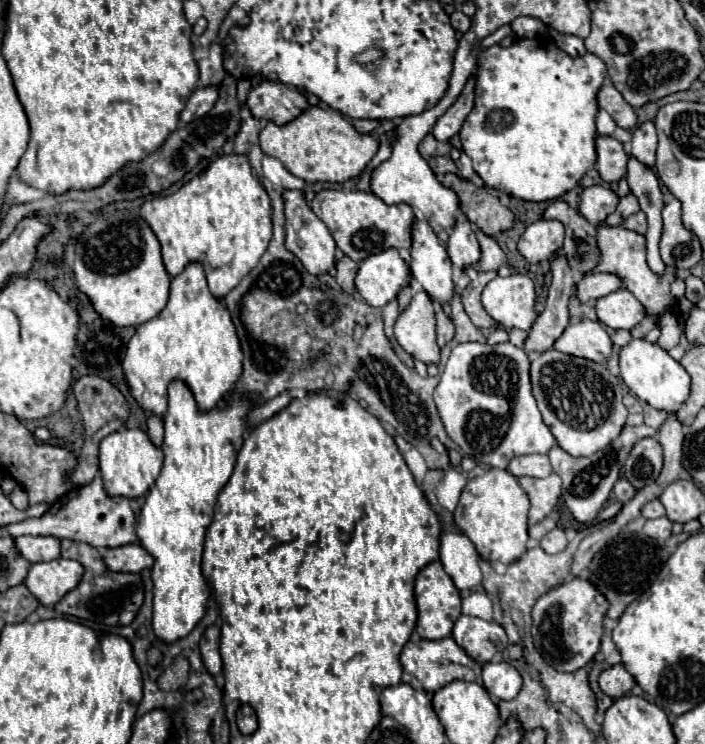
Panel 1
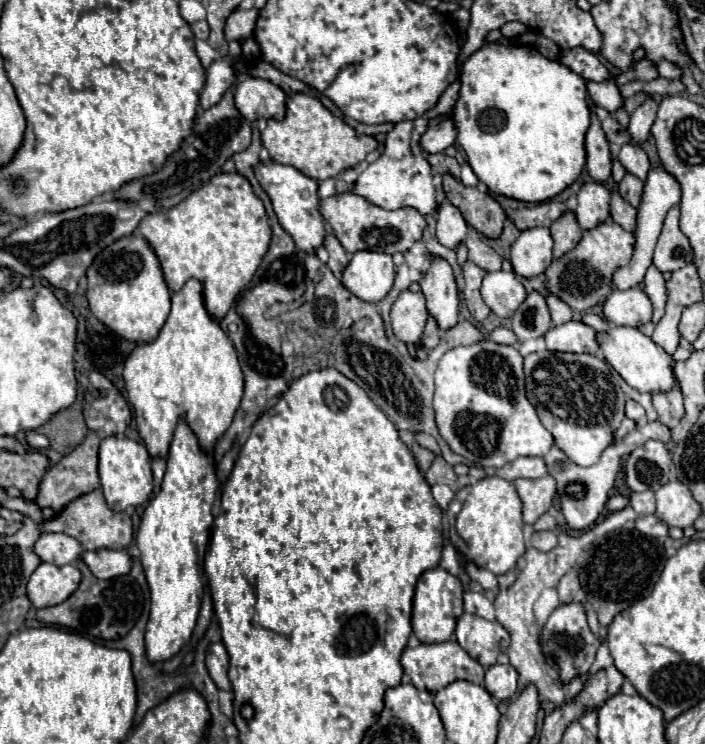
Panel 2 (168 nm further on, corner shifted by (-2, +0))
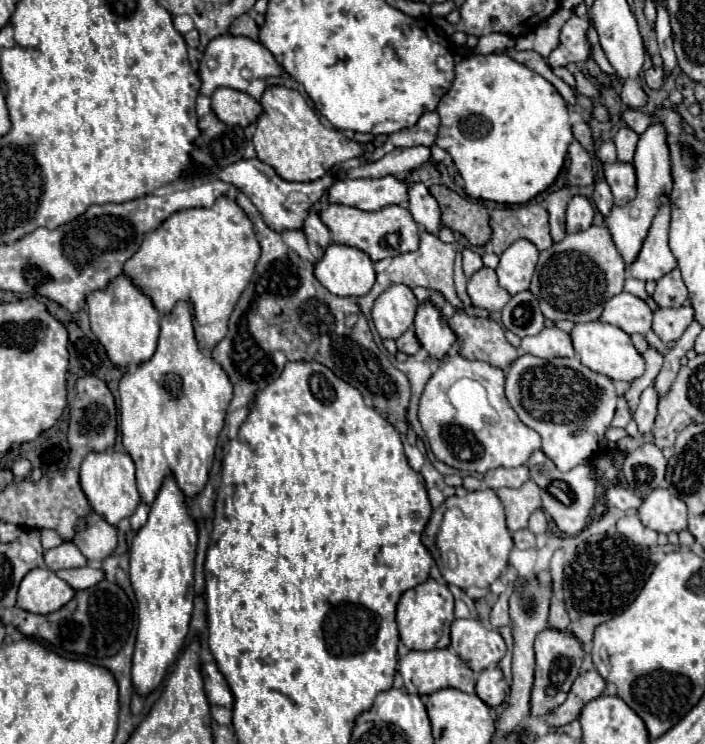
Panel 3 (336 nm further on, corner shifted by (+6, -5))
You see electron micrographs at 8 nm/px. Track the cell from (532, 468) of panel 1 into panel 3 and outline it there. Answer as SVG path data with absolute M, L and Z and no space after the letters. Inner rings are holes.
M522 465L522 467L514 467L514 469L506 469L506 467L496 467L496 469L490 469L486 475L484 475L484 485L488 489L500 489L500 487L520 487L522 483L526 483L530 479L530 473L528 473L528 467Z

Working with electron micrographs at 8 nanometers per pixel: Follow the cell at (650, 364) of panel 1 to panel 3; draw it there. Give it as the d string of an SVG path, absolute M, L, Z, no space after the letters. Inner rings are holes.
M602 321L576 323L570 331L570 339L582 365L586 365L588 369L600 375L606 375L610 379L620 379L620 381L632 381L644 373L644 367L646 367L644 357L638 355L638 351L634 349L630 335L614 325L606 325Z

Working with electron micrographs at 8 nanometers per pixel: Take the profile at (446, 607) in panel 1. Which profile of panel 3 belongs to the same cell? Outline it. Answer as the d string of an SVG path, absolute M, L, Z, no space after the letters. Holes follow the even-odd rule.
M428 579L414 589L408 589L398 601L398 631L400 641L414 651L442 649L450 645L450 623L454 621L454 597L448 585L440 585L434 579Z

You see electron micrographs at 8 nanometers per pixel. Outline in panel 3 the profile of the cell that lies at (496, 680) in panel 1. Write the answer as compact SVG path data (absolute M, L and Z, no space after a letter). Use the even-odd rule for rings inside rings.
M488 667L478 675L476 695L488 707L498 707L506 699L506 691L508 691L508 685L506 685L504 675L498 667Z

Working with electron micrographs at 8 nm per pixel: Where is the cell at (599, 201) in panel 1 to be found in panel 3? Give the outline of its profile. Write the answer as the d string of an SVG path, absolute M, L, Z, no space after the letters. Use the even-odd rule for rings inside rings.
M574 195L570 199L568 211L566 211L566 231L568 233L584 231L592 225L592 219L594 219L592 203L582 195Z

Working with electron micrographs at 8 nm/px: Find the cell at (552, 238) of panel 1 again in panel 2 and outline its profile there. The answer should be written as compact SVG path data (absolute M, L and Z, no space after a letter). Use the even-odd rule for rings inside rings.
M528 228L512 244L512 268L518 276L532 278L542 274L552 262L552 234L548 228Z

